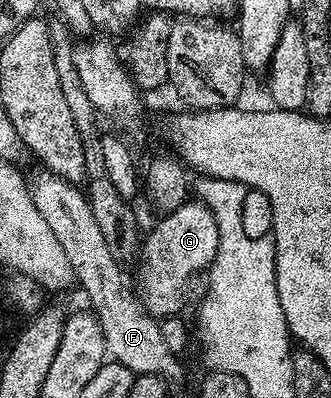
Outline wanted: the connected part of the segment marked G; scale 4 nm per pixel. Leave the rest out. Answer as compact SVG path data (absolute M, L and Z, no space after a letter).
M188 201L172 212L164 214L160 223L146 233L138 248L139 272L135 279L139 282L137 294L150 315L175 317L183 307L183 290L194 277L195 271L206 272L215 260L219 234L217 221L205 204Z

